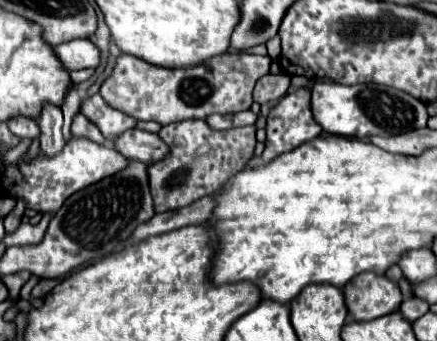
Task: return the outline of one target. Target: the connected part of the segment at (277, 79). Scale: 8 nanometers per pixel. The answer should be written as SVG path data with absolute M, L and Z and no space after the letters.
M285 73L279 75L265 75L257 81L255 85L255 95L253 99L263 105L263 103L271 103L271 101L279 101L291 87L291 77Z

